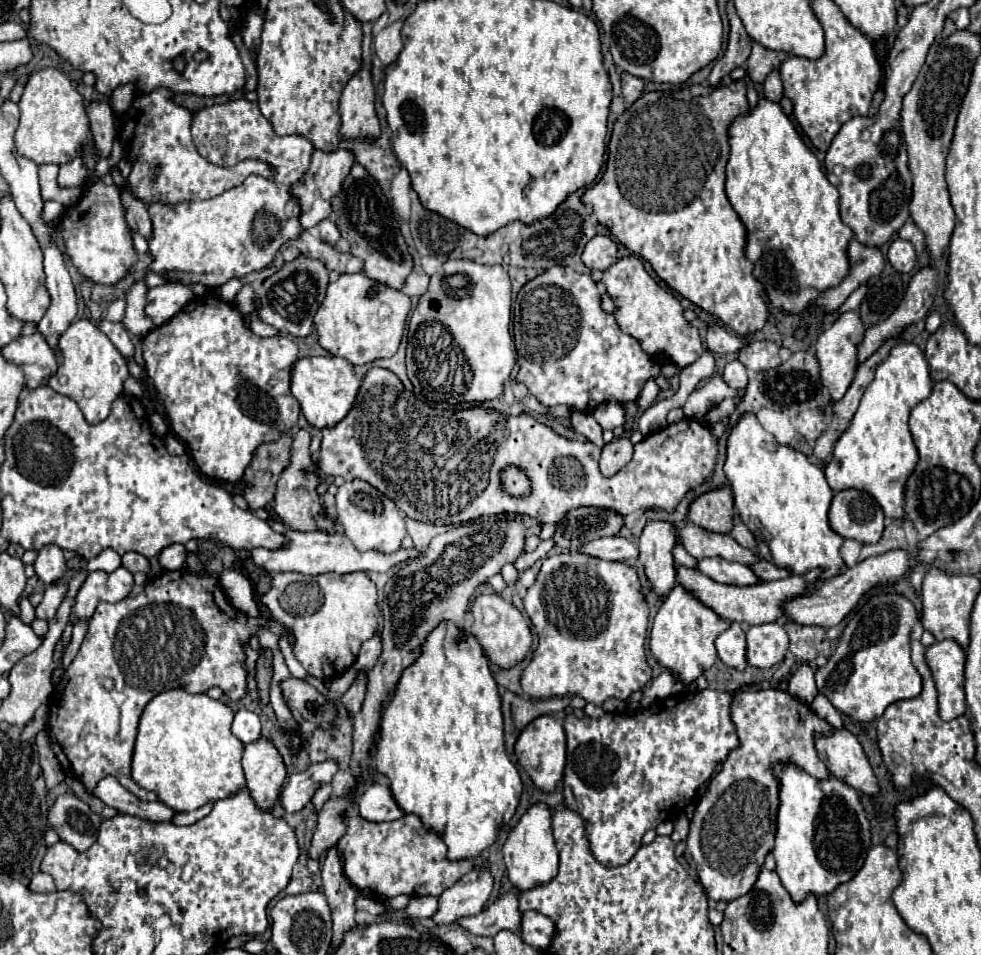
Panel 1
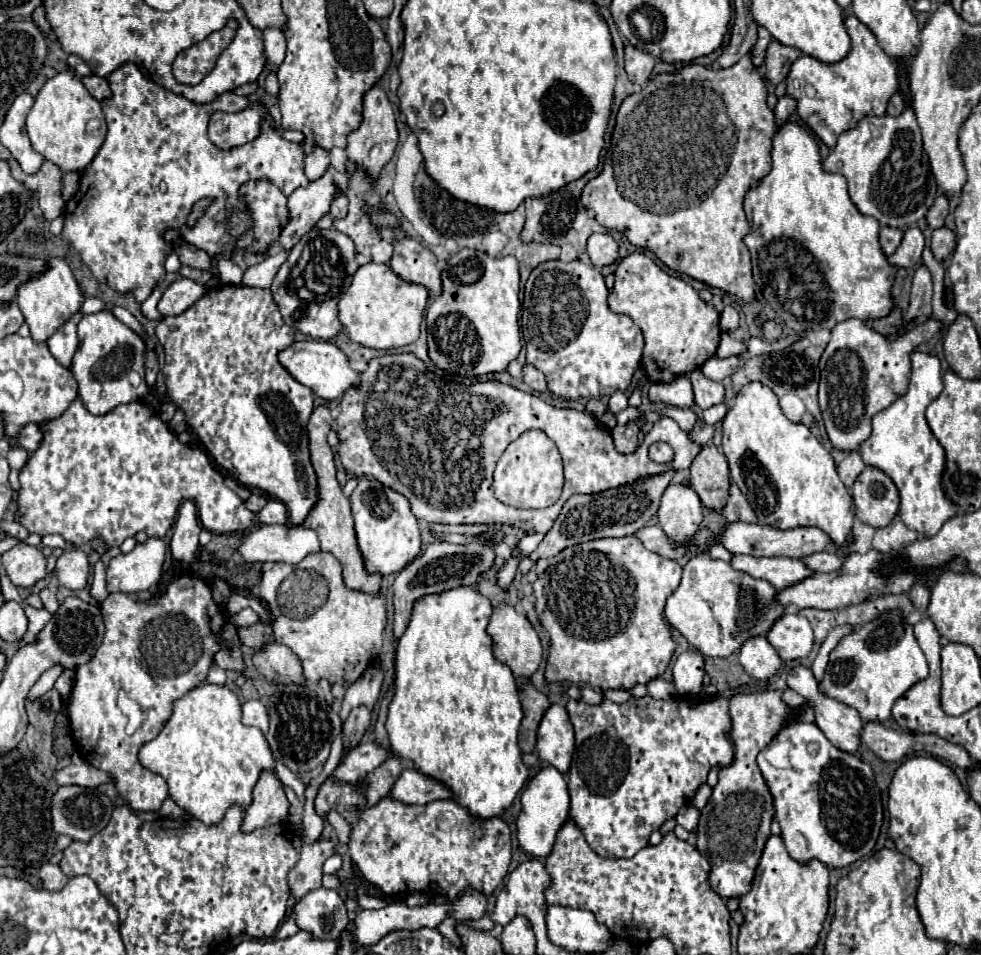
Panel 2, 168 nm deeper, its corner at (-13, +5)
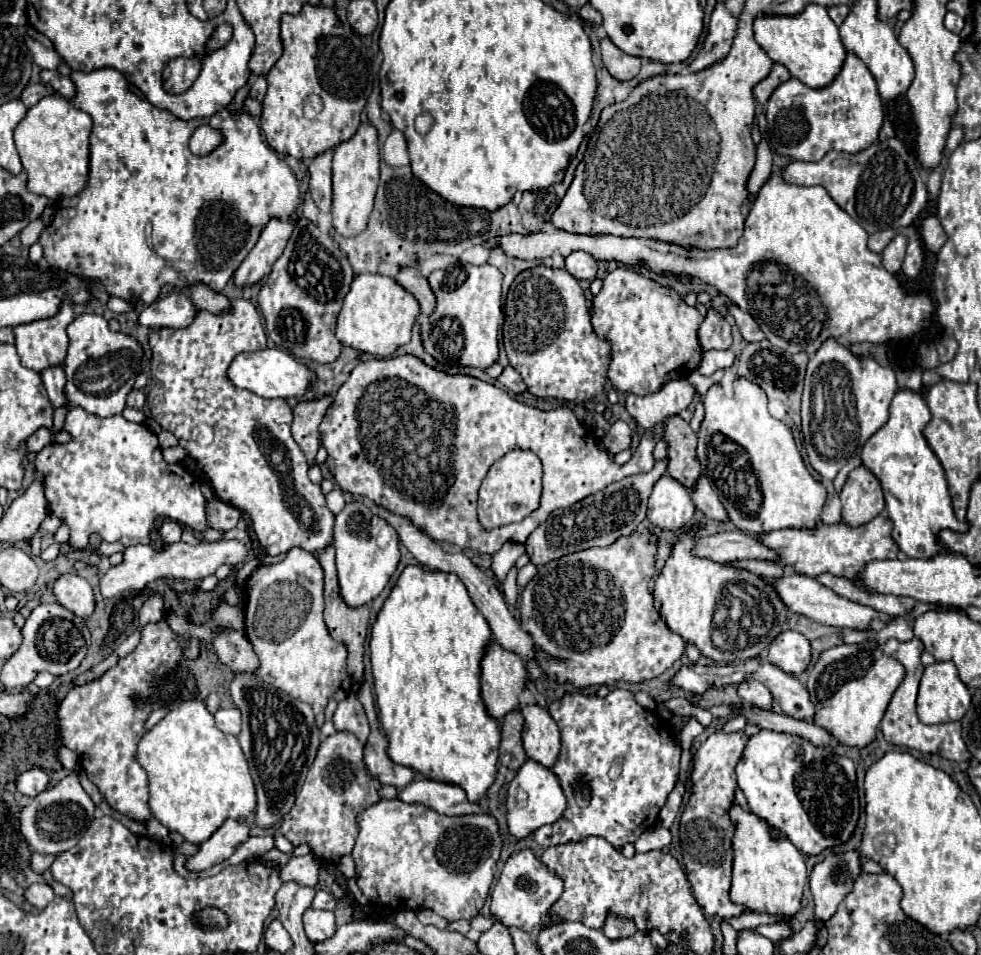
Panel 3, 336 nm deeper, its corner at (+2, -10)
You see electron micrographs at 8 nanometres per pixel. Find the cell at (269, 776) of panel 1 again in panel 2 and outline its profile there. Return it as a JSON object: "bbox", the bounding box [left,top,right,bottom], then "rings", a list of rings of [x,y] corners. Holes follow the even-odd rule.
{"bbox":[242,771,290,833],"rings":[[[264,771],[254,787],[254,801],[246,809],[242,833],[252,833],[254,829],[286,821],[288,807],[290,803],[284,795],[280,779],[272,771]]]}

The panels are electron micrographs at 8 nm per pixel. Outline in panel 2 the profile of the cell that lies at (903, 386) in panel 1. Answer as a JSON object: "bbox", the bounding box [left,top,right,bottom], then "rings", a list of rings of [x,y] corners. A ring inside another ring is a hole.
{"bbox":[860,351,958,537],"rings":[[[914,351],[908,391],[874,417],[872,435],[860,445],[864,463],[882,469],[896,483],[900,491],[900,517],[904,525],[924,537],[936,535],[944,521],[958,513],[958,505],[946,497],[942,487],[942,473],[946,469],[944,447],[934,437],[924,415],[926,407],[942,393],[942,389],[944,383],[940,361],[934,355]]]}

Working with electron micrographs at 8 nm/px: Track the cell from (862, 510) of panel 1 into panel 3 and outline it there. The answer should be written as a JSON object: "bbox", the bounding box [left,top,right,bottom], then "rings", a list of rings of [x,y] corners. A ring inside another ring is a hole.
{"bbox":[839,466,885,528],"rings":[[[865,466],[849,472],[839,498],[843,504],[843,522],[851,528],[867,524],[885,508],[879,480]]]}

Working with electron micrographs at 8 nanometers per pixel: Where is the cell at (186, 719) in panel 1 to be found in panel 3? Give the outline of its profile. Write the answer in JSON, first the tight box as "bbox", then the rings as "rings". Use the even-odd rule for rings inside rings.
{"bbox":[135,700,257,844],"rings":[[[185,700],[171,710],[161,722],[157,722],[137,746],[135,760],[149,776],[149,808],[153,816],[171,832],[179,832],[187,842],[201,844],[221,828],[227,818],[247,820],[257,806],[255,784],[249,772],[249,764],[241,752],[239,740],[231,734],[223,734],[215,726],[213,714],[201,700]]]}

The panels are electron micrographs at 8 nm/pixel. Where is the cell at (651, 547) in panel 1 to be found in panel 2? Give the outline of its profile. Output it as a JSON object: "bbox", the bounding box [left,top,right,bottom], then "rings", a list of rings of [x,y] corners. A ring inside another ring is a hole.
{"bbox":[658,483,704,541],"rings":[[[688,483],[668,485],[658,509],[660,527],[676,541],[692,537],[702,523],[704,505],[696,491]]]}

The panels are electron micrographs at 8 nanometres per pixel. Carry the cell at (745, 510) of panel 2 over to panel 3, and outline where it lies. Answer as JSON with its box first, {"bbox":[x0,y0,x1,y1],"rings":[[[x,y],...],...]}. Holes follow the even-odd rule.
{"bbox":[691,476,729,522],"rings":[[[705,476],[699,478],[695,490],[691,492],[691,498],[695,502],[695,508],[699,508],[705,514],[705,518],[717,520],[717,522],[727,522],[729,520],[729,516],[727,516],[727,512],[725,512],[725,508],[721,504],[721,500],[719,500],[719,496],[713,492],[713,488],[707,482]]]}

